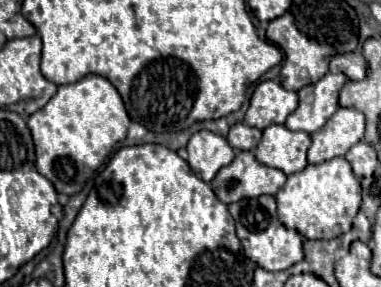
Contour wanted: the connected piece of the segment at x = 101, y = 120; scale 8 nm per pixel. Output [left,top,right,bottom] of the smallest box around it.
[27,74,131,194]

